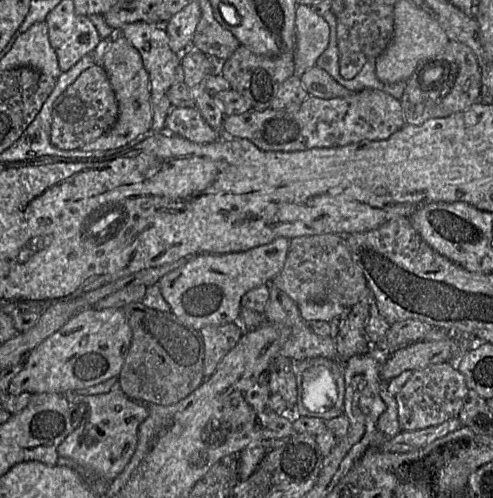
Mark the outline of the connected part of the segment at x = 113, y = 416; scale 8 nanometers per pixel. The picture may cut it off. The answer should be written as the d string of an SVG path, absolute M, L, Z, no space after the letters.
M120 388L112 389L105 394L92 396L66 396L70 403L72 418L74 411L77 411L77 406L83 405L83 403L88 406L88 413L83 413L81 422L58 446L57 452L59 456L70 458L97 477L107 482L112 482L125 469L137 449L139 426L149 415L147 405L129 399Z

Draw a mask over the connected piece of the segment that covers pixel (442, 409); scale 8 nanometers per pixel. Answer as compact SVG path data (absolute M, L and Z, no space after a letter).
M451 362L432 364L413 371L401 390L395 394L401 431L421 430L456 418L468 392L464 376L458 371L456 364Z

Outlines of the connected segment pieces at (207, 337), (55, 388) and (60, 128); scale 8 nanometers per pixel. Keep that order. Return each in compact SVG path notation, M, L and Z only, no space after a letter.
M239 323L205 326L200 329L204 341L203 371L205 379L216 370L224 356L238 343L245 330Z
M85 309L27 355L7 392L66 394L98 385L119 375L131 340L132 332L121 309Z
M100 65L84 70L62 93L54 92L48 96L43 106L48 106L50 114L50 142L59 149L80 149L109 131L118 117L118 104L106 72Z

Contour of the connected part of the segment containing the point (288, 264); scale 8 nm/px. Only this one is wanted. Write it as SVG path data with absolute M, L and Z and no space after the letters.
M338 234L310 235L310 236L301 236L301 237L296 237L296 238L290 239L289 250L288 250L288 254L287 254L287 258L284 263L284 266L283 266L282 270L271 280L271 282L269 283L269 286L274 286L274 287L278 288L279 290L285 292L296 303L309 302L309 301L320 303L320 302L329 301L329 302L338 303L343 308L350 308L362 300L367 300L368 303L370 304L370 314L371 314L371 307L374 306L374 299L372 296L372 292L367 284L365 276L363 275L362 271L357 266L357 264L354 262L354 260L351 256L351 253L347 247L345 239L346 239L346 236L341 236Z

